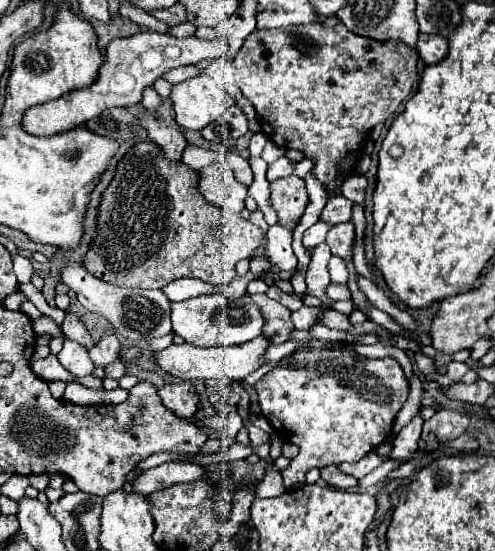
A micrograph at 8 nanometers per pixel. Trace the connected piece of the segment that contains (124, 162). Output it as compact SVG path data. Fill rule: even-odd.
M139 141L117 163L115 177L101 195L97 235L83 255L83 267L117 287L163 289L167 283L193 277L213 285L231 283L235 265L265 245L265 233L241 215L219 211L199 195L199 171L171 161L159 145ZM231 225L225 239L215 239L211 227Z

